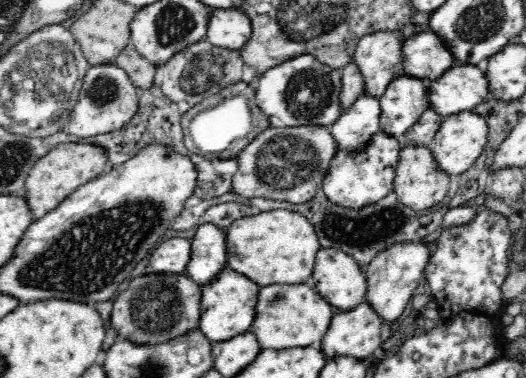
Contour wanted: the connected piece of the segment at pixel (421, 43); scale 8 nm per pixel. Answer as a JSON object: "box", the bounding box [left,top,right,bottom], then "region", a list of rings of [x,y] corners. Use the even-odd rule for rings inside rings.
{"box":[403,31,459,82],"region":[[[433,31],[418,32],[406,38],[403,57],[405,74],[415,75],[428,82],[441,78],[459,64],[453,51]]]}

